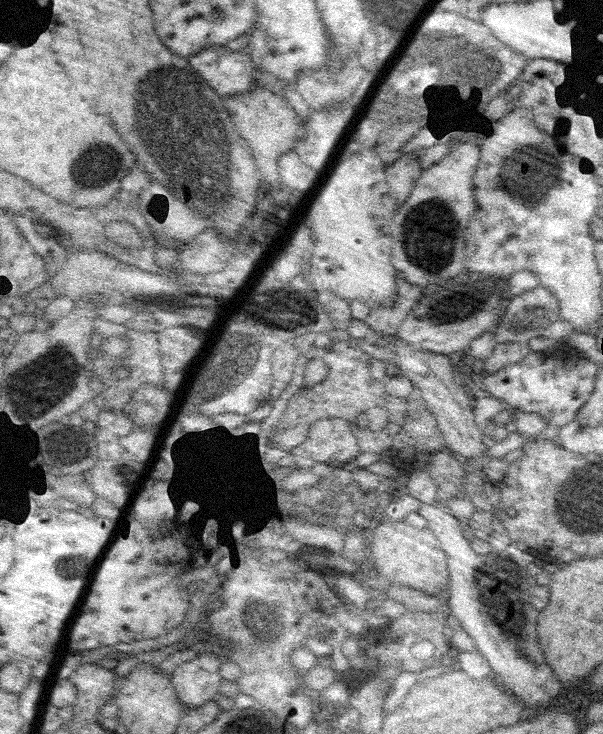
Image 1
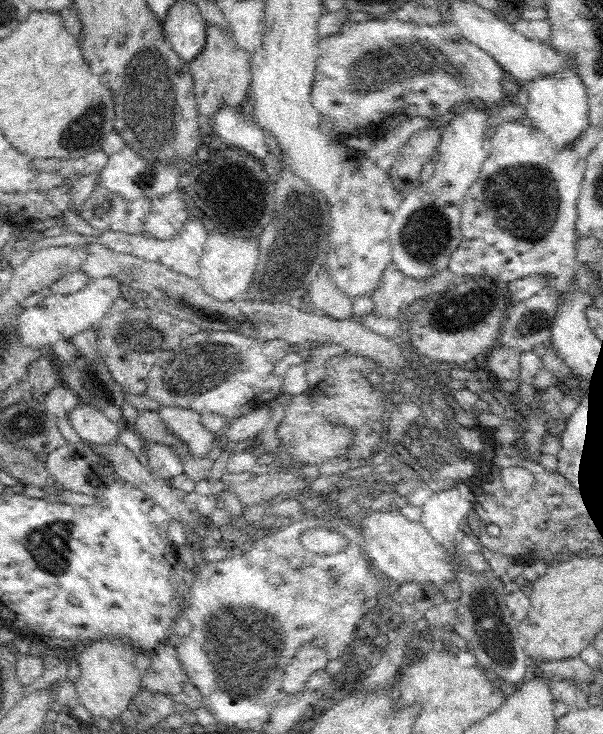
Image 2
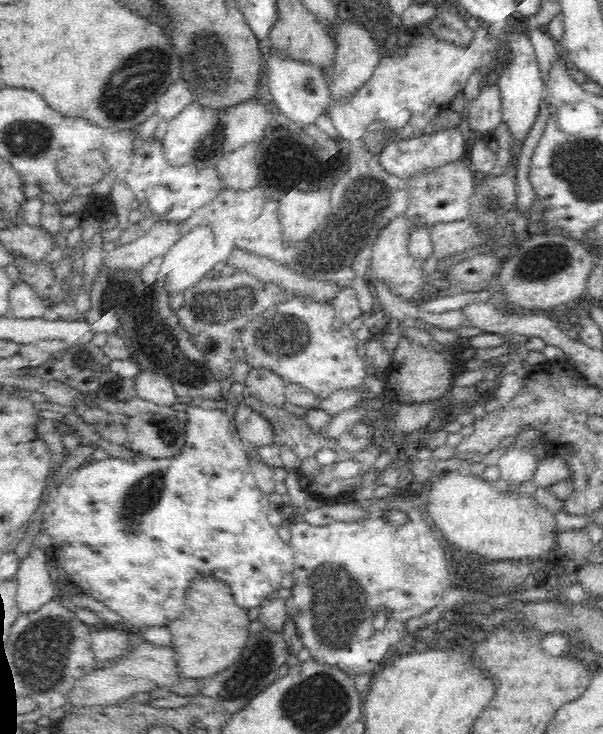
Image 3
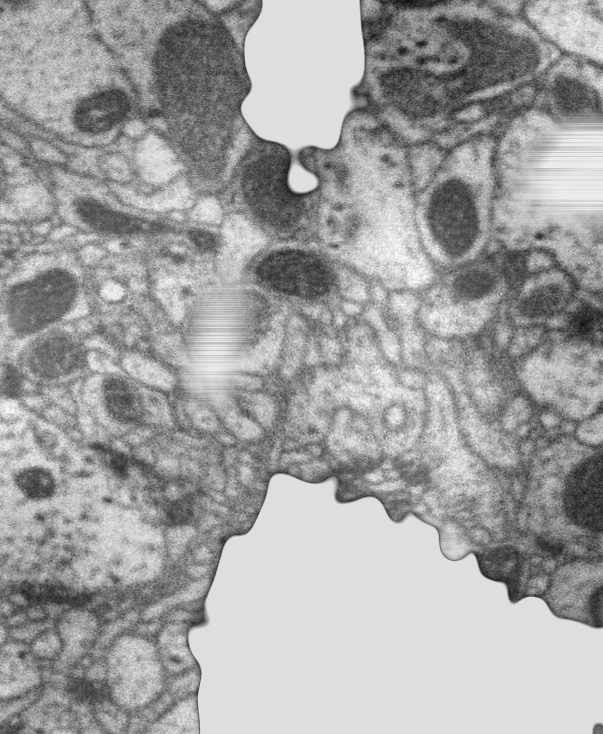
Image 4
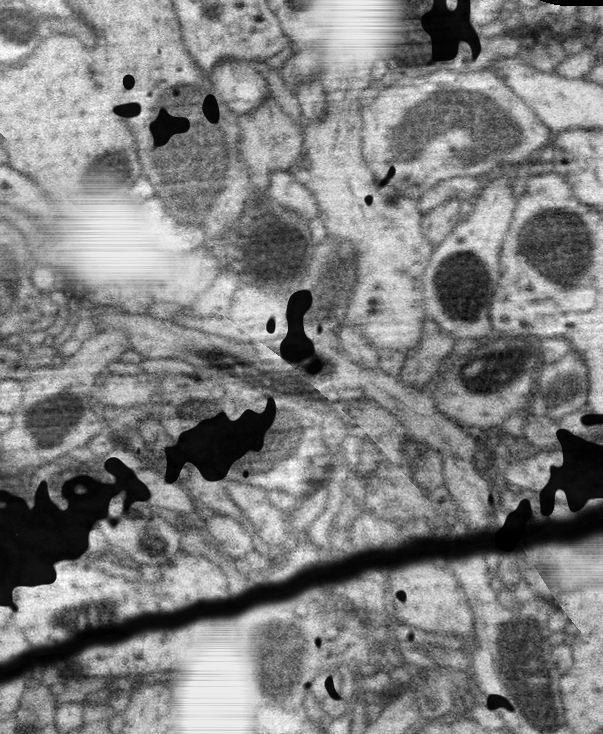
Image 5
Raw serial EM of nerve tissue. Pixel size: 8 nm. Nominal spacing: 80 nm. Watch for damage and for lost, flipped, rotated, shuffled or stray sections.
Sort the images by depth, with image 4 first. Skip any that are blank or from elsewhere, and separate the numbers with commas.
4, 1, 5, 2, 3

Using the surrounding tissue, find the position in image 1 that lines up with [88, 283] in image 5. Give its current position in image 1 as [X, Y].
[68, 239]

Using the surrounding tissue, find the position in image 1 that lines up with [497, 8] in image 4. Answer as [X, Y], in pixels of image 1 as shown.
[465, 22]

